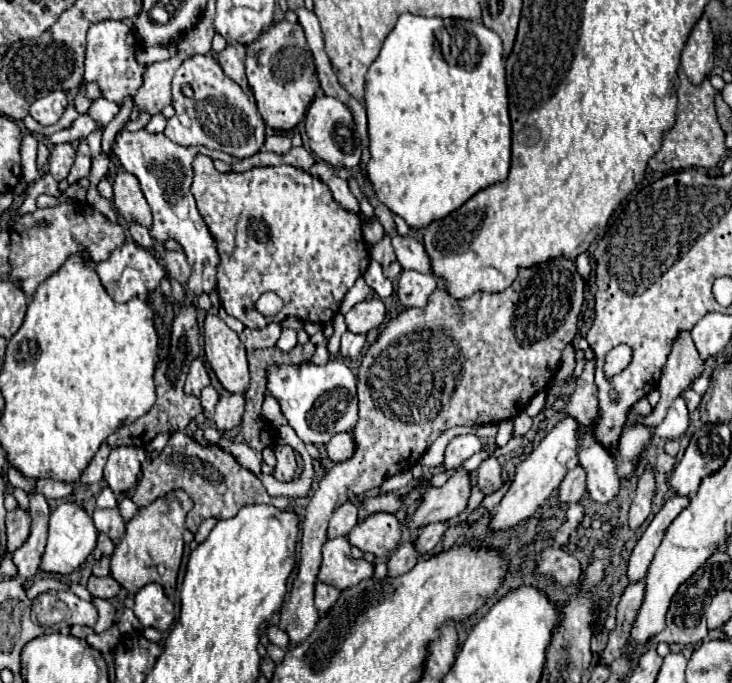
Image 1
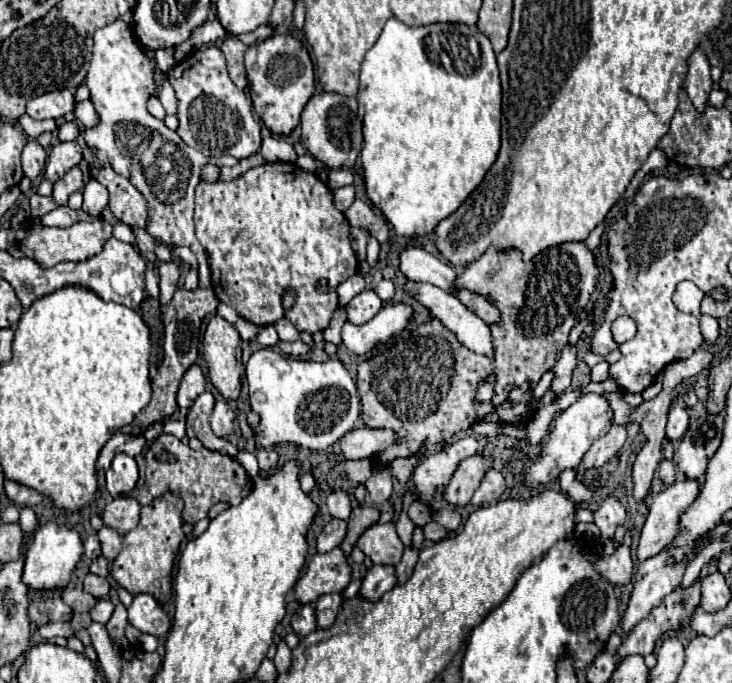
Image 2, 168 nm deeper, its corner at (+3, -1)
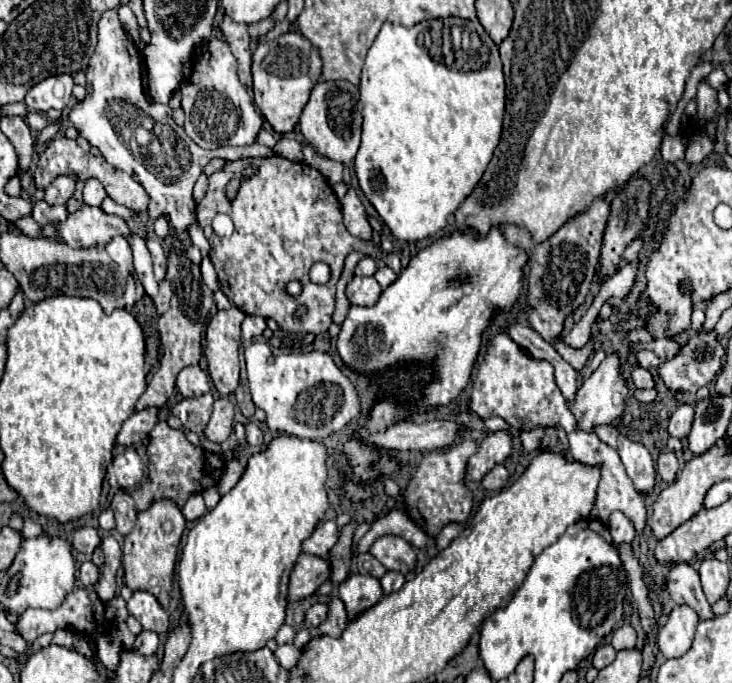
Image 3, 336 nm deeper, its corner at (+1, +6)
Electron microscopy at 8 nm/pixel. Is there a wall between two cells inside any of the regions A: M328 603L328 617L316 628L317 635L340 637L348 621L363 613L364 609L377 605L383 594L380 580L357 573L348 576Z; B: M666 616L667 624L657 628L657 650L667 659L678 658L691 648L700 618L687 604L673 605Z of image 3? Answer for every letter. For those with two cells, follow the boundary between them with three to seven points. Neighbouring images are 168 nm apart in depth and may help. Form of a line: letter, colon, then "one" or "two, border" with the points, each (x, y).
A: two, border (335, 593), (342, 601), (348, 620)
B: one

